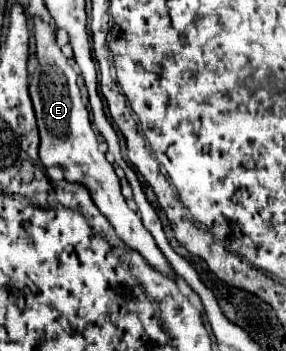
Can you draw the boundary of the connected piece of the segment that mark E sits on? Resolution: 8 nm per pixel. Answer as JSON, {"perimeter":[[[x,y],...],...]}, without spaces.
{"perimeter":[[[39,16],[33,18],[33,24],[35,24],[35,46],[37,46],[35,56],[39,60],[39,70],[35,70],[31,74],[29,96],[33,100],[33,108],[35,108],[35,116],[37,116],[37,124],[39,124],[39,134],[41,134],[39,158],[43,162],[43,166],[45,168],[61,166],[65,172],[65,180],[85,184],[91,192],[95,206],[111,222],[117,236],[127,246],[137,250],[155,270],[159,270],[163,274],[171,274],[169,262],[163,258],[161,250],[155,246],[155,240],[141,224],[141,218],[127,206],[113,166],[107,162],[105,154],[99,152],[97,134],[93,132],[91,122],[89,122],[89,112],[87,112],[85,104],[81,102],[77,74],[69,66],[67,58],[61,54],[57,42],[55,42],[51,24],[43,22]]]}

